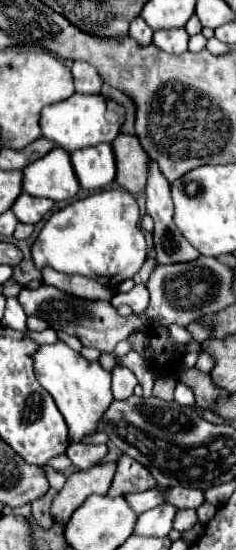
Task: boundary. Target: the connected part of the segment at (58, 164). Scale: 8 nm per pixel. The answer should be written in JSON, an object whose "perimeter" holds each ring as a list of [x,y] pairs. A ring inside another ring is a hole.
{"perimeter":[[[55,147],[39,161],[27,165],[27,169],[23,169],[23,191],[51,201],[73,199],[79,191],[79,183],[71,167],[69,153]]]}

